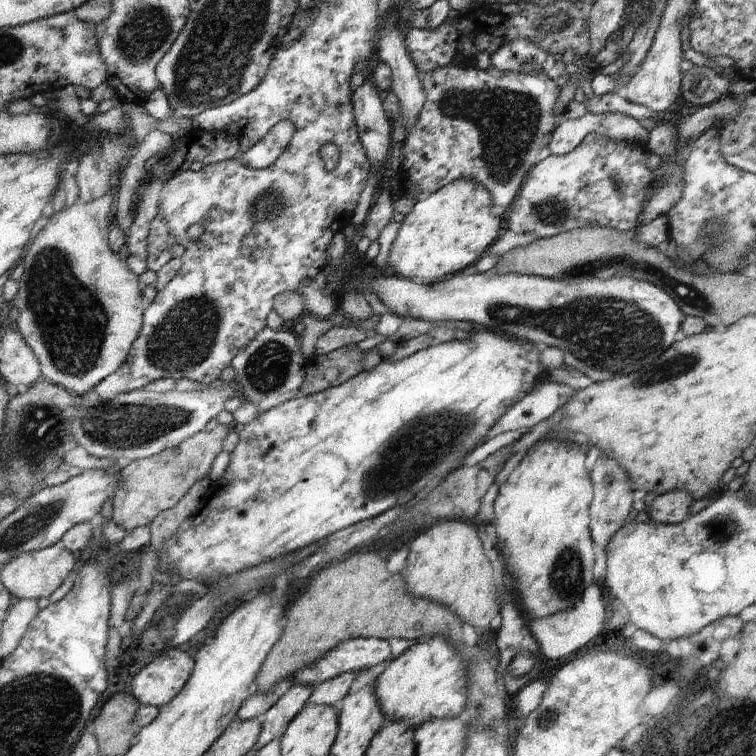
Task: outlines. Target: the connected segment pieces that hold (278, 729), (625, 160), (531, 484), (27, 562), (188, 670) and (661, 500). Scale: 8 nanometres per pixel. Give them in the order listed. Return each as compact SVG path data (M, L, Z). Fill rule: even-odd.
M307 685L292 686L291 690L265 714L261 736L255 749L261 750L273 740L281 741L291 721L308 705L314 690L315 687Z
M588 132L585 138L571 151L564 155L543 156L524 180L519 196L514 200L511 208L505 213L506 228L519 234L531 232L537 239L554 237L573 229L580 229L588 225L599 225L623 232L633 228L636 216L644 208L645 200L652 190L655 179L652 172L645 166L649 152L643 145L616 141L611 134L603 136L598 132Z
M541 440L538 441L534 447L529 448L526 454L523 456L522 461L515 467L512 473L505 479L505 482L500 485L498 496L494 502L494 520L491 522L489 528L496 532L496 545L498 554L503 558L505 562L506 571L515 580L517 586L516 591L520 594L523 600L523 605L529 614L533 614L534 619L543 619L545 616L551 616L555 612L561 610L569 610L573 606L573 602L577 602L583 594L583 590L591 584L593 576L591 576L591 568L593 568L593 542L589 538L589 530L587 524L589 524L589 512L587 512L587 506L591 501L591 482L589 482L589 476L585 472L585 466L583 466L583 460L585 460L585 452L577 446L575 450L567 450L565 448L565 442L555 442L555 440Z
M60 545L39 550L39 552L25 552L21 556L15 556L7 564L1 566L1 583L9 590L14 599L34 599L48 598L61 588L68 574L72 570L78 570L82 561L82 556L62 548Z
M167 649L158 658L146 665L132 680L132 693L140 700L142 707L136 714L135 727L140 731L149 726L160 713L160 708L167 706L184 690L196 668L196 661L183 650Z
M683 490L657 495L649 509L645 509L649 520L663 525L678 524L688 518L687 510L691 498Z

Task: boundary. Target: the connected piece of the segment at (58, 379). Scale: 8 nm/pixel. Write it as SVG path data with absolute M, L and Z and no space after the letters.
M114 192L93 202L83 202L79 198L75 206L65 208L55 216L48 213L48 223L40 230L29 254L26 253L21 262L25 276L16 282L18 293L12 302L19 311L16 319L18 330L35 352L43 379L63 386L78 398L87 390L95 389L125 364L145 324L147 304L141 297L143 288L139 276L131 270L128 257L121 258L119 252L113 252L110 246L110 225L116 198Z

